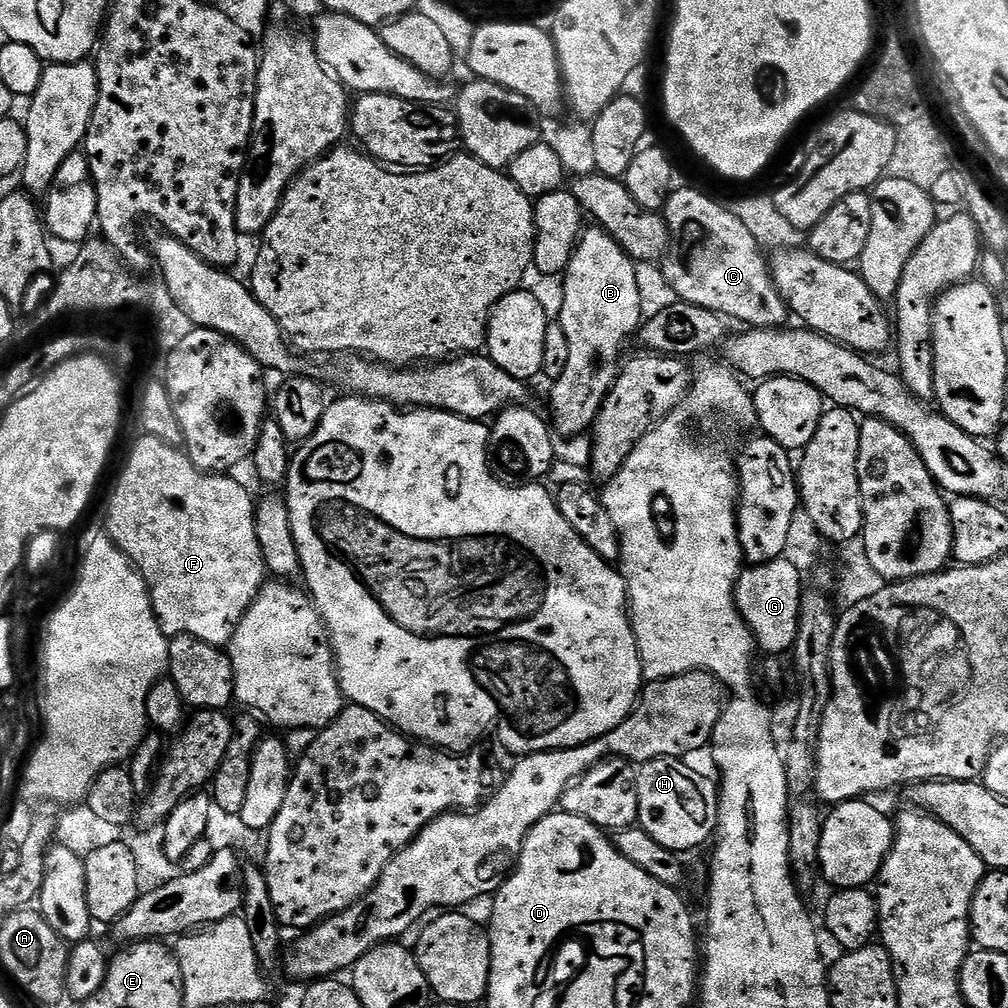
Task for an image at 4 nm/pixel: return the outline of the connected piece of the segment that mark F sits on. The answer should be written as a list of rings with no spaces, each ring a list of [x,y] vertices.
[[[147,434],[141,435],[141,440],[128,452],[128,461],[112,488],[112,497],[108,500],[108,528],[106,535],[117,544],[132,560],[132,565],[140,571],[140,577],[148,583],[148,593],[152,599],[152,609],[156,615],[158,626],[164,631],[165,636],[193,636],[207,644],[227,646],[232,640],[232,634],[238,622],[246,614],[266,578],[266,569],[262,550],[258,546],[256,537],[256,504],[252,496],[228,474],[215,472],[201,472],[194,466],[194,462],[179,447],[162,442],[158,438]]]

